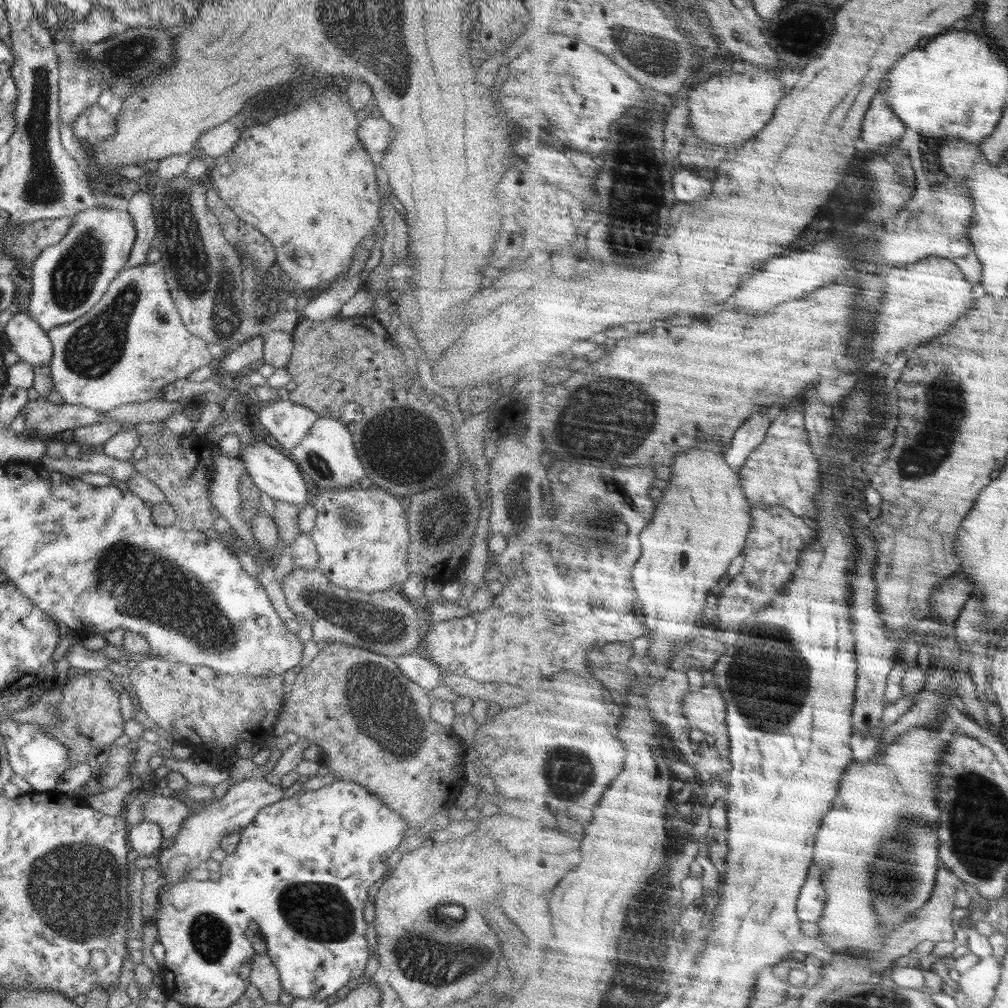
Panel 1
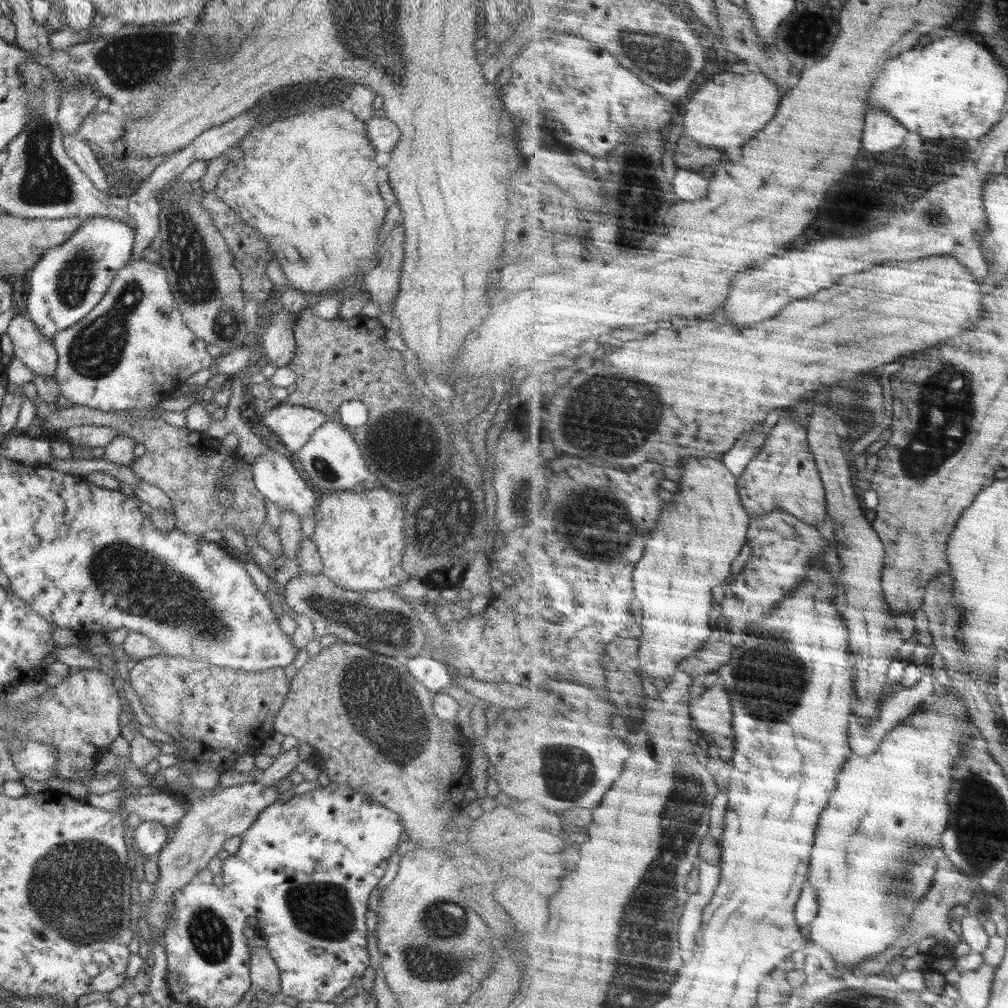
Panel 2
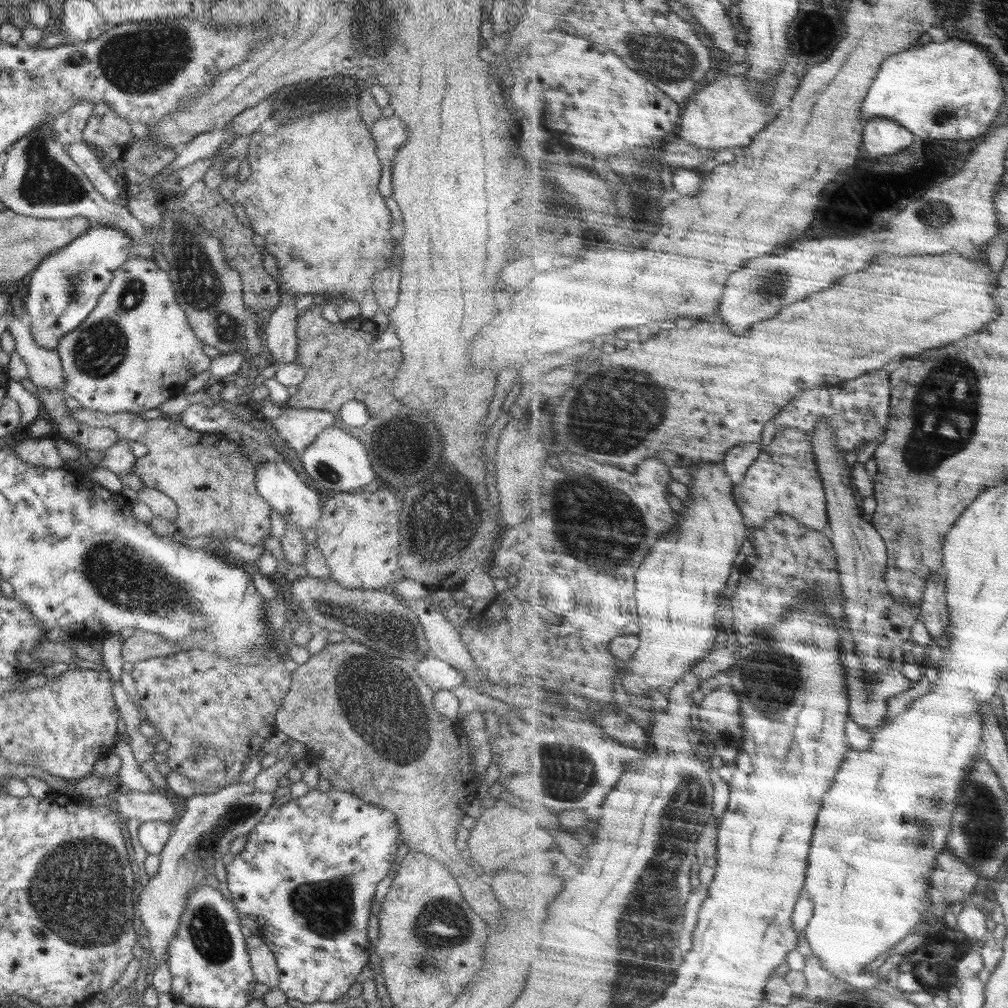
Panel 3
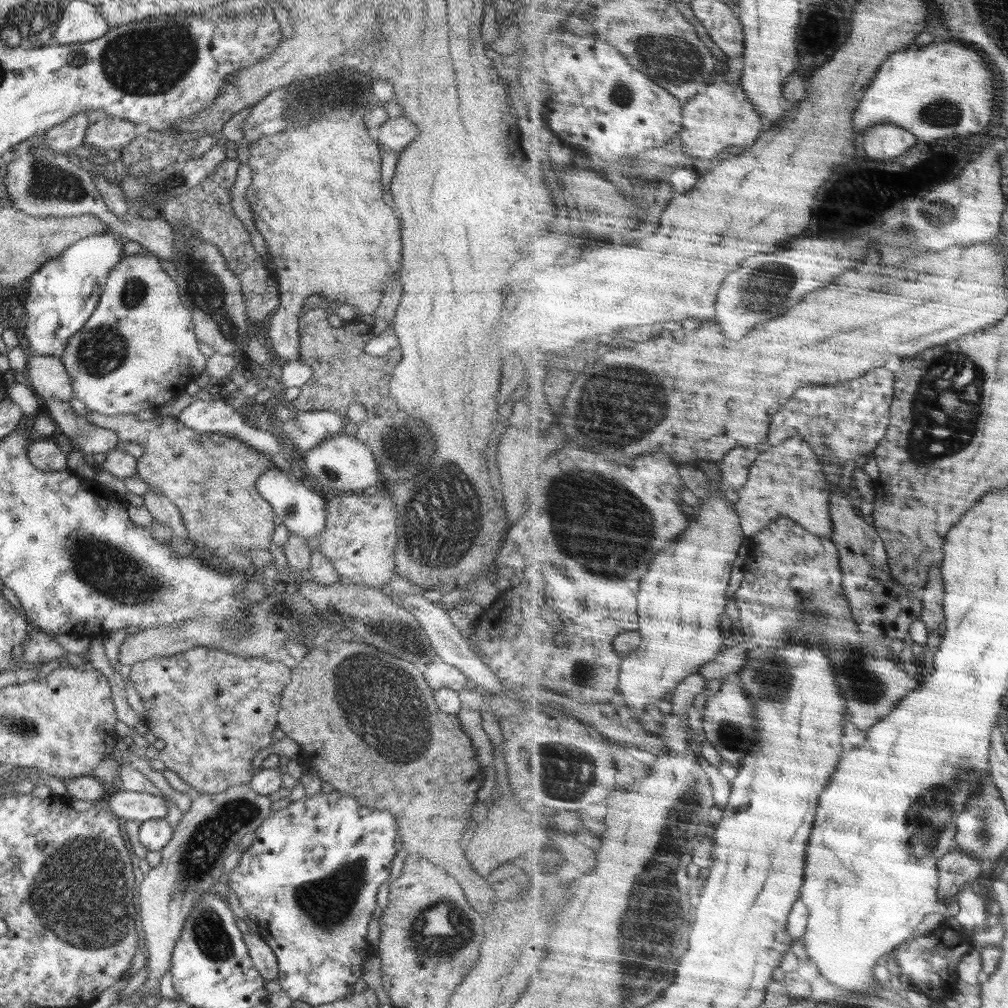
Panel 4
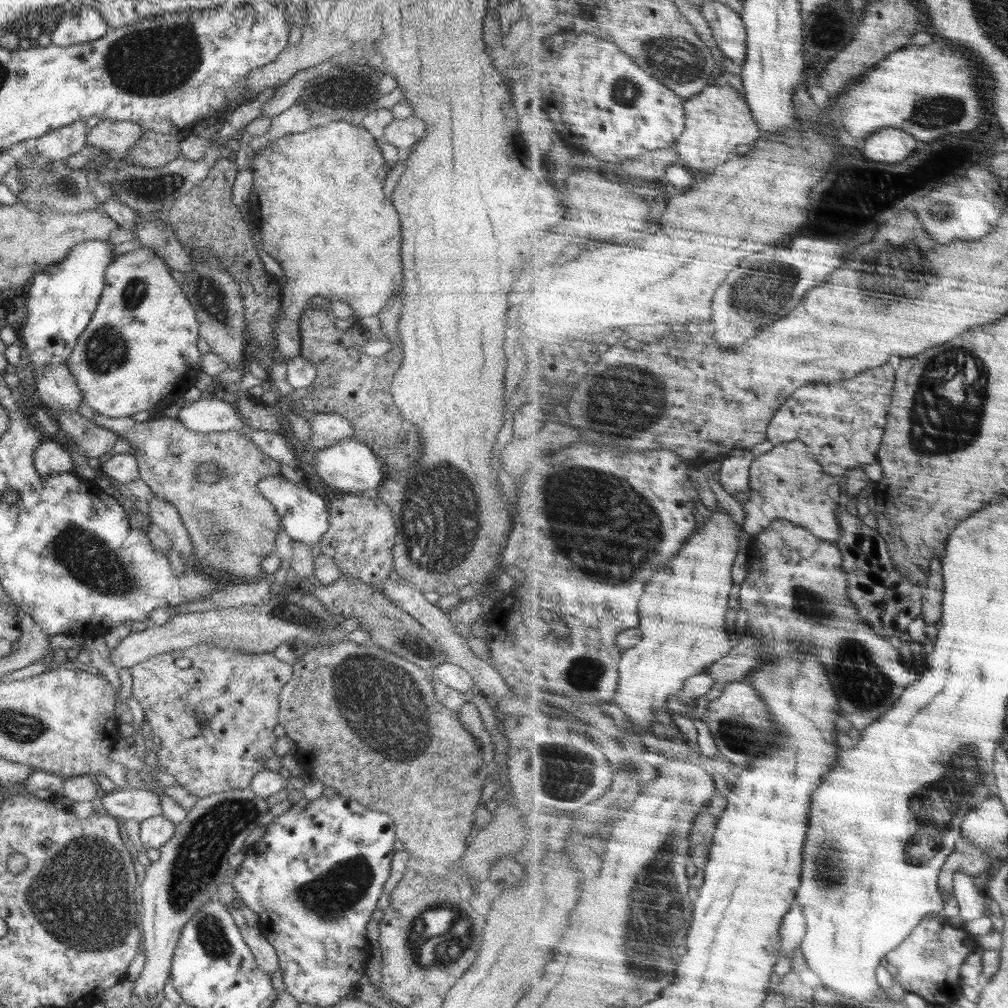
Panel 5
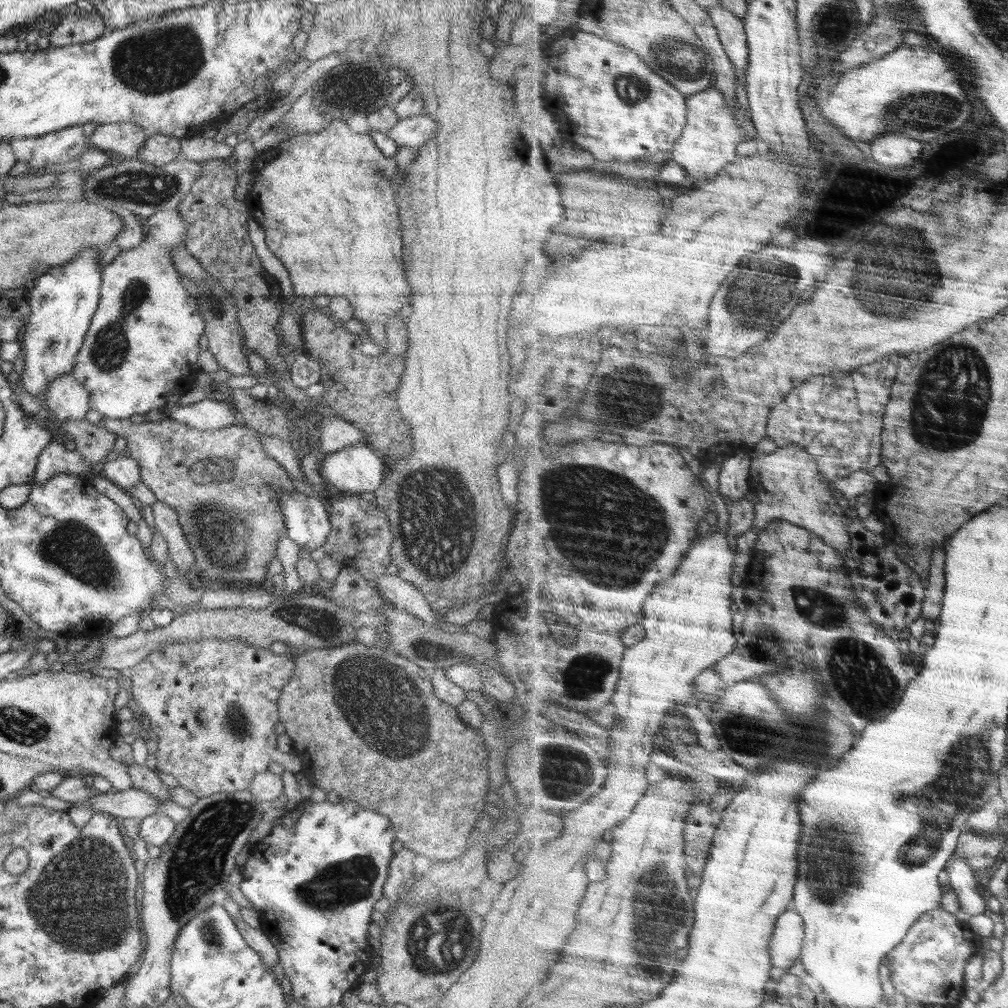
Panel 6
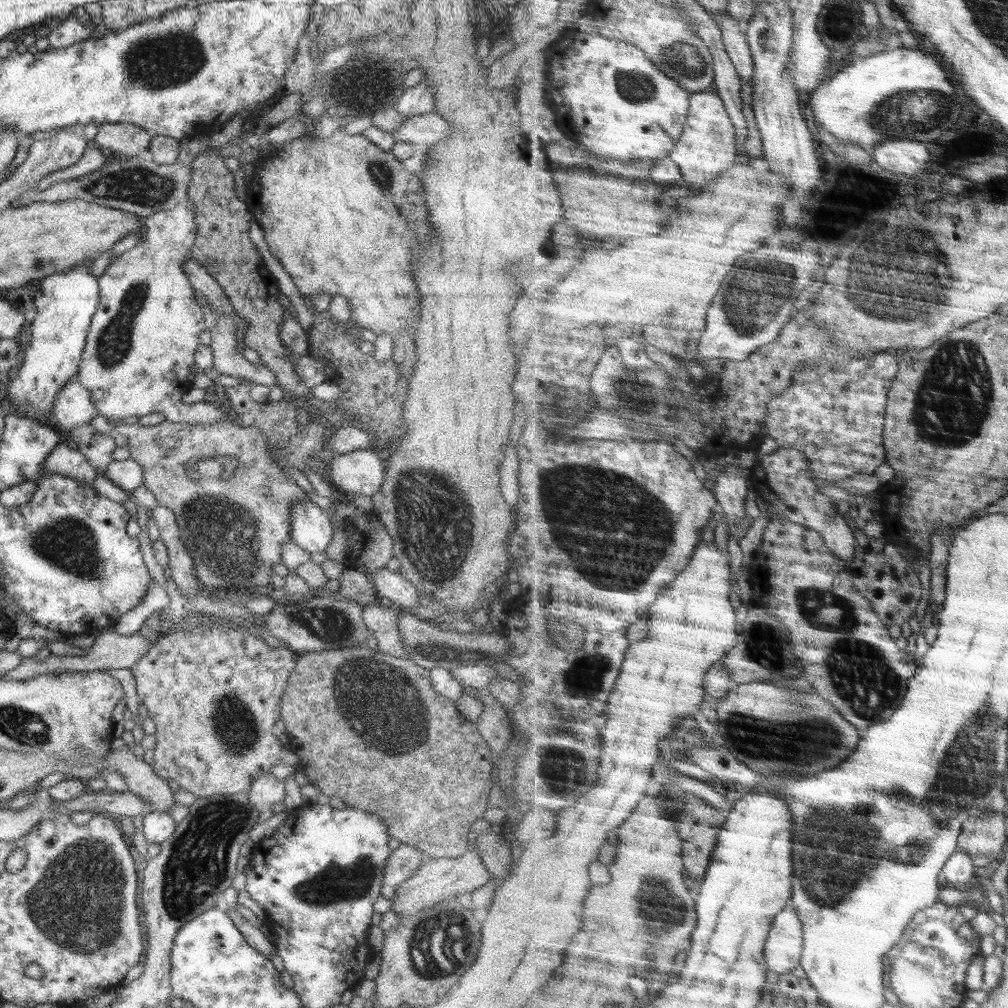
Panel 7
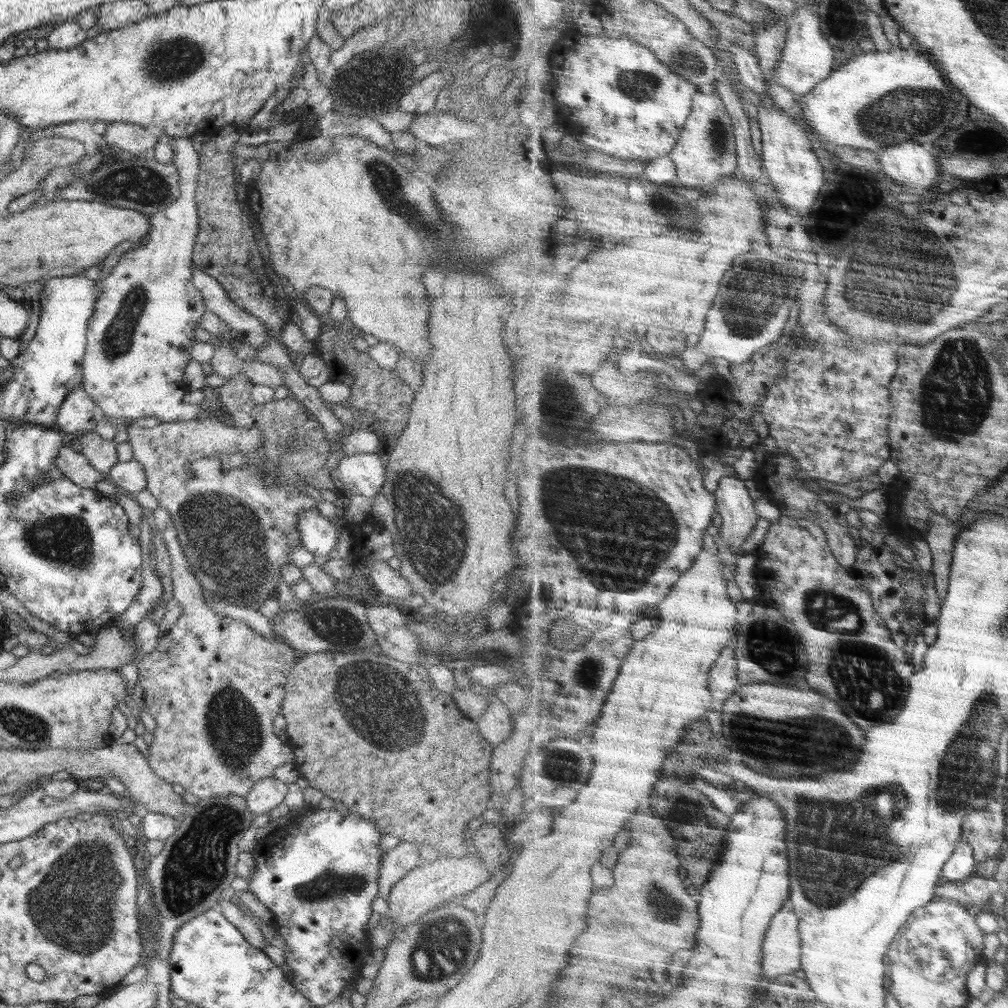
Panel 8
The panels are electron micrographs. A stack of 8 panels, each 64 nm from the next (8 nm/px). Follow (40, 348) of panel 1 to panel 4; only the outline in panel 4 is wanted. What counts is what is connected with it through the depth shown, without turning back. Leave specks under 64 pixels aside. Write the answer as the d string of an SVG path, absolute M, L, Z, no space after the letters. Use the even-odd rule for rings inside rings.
M10 320L10 322L6 321L5 325L14 328L19 335L19 345L27 355L26 375L30 387L38 394L40 399L55 398L68 403L75 398L72 393L70 375L67 374L61 359L55 356L30 354L30 348L28 348L26 338L22 334L22 331L25 331L24 324Z

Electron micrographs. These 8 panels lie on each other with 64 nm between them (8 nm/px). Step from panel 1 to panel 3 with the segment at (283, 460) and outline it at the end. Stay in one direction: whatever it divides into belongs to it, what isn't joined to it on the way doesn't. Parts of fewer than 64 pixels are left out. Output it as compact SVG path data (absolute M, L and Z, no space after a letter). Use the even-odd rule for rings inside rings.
M280 460L260 463L255 470L255 485L260 496L280 513L285 522L292 521L302 532L307 528L315 530L323 502L319 493L306 486L287 462Z

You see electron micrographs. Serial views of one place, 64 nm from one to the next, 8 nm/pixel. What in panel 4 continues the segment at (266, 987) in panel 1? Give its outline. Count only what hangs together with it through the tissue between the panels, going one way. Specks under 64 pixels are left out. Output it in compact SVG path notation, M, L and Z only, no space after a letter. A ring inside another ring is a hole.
M249 929L248 934L243 934L243 941L247 944L254 968L262 978L266 982L277 980L279 976L277 956L261 934Z

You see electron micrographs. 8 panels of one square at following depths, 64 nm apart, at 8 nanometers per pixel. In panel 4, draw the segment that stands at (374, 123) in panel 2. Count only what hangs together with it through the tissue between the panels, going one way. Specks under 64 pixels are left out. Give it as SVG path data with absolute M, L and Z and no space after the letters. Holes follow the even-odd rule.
M389 118L382 126L374 131L373 139L379 144L380 156L384 157L386 152L402 152L410 142L420 134L414 122L400 118Z

